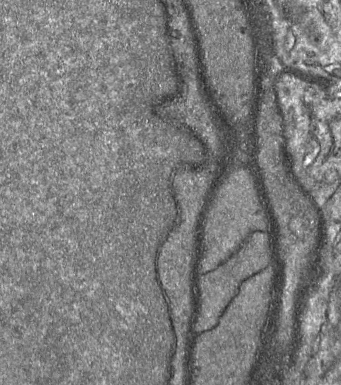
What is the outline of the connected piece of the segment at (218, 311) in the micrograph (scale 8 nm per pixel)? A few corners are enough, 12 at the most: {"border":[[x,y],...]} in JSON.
{"border":[[251,234],[196,280],[192,333],[214,328],[240,285],[273,261],[270,234]]}

